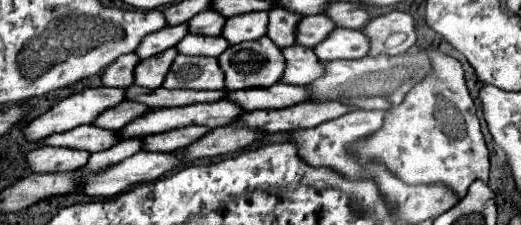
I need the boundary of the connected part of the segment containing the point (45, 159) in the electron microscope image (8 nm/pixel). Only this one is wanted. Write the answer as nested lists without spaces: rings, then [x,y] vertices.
[[[40,146],[26,154],[26,162],[32,172],[70,172],[78,170],[88,162],[90,152],[82,152],[76,148],[54,148]]]

